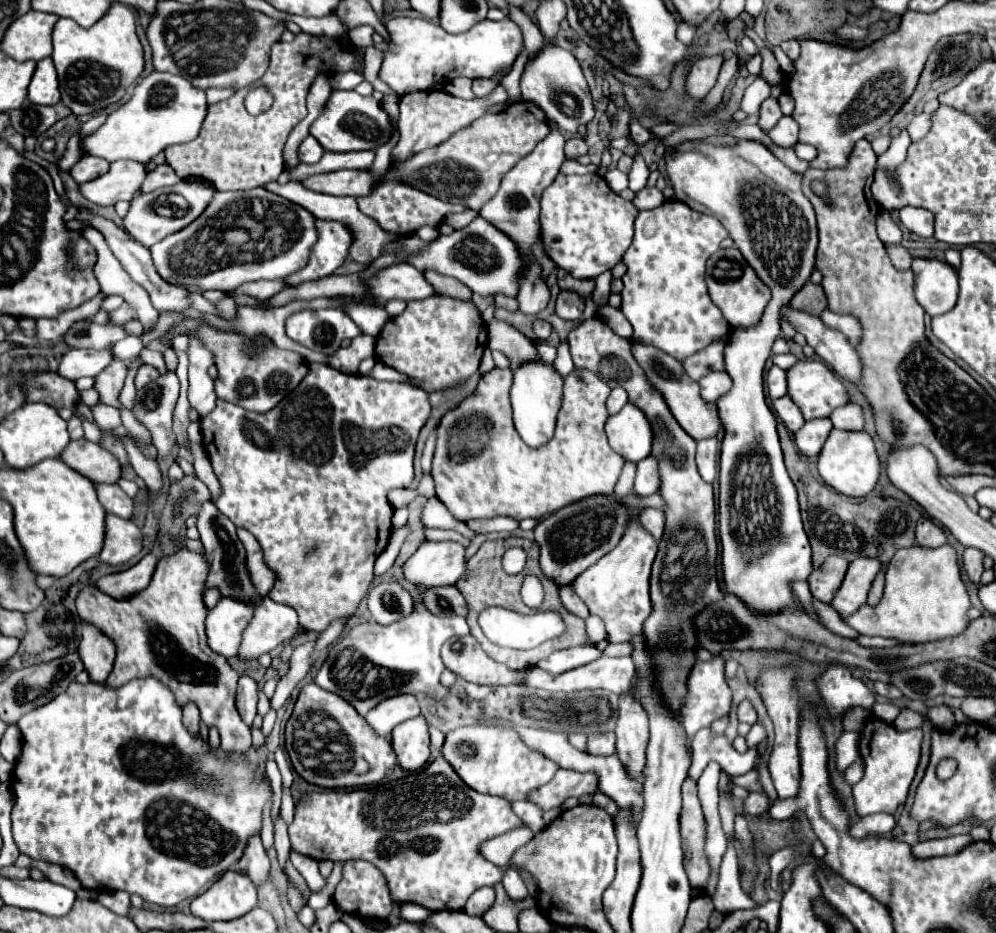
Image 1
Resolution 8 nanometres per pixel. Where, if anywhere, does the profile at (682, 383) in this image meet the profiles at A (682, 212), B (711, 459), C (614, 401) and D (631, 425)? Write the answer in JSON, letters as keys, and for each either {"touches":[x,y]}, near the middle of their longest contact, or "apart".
{"A":{"touches":[658,349]},"B":{"touches":[706,439]},"C":"apart","D":"apart"}

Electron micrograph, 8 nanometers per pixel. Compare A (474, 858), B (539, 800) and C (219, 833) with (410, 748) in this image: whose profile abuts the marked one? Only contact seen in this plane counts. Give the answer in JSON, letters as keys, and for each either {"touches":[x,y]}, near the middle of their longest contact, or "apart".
{"A":{"touches":[417,769]},"B":"apart","C":"apart"}

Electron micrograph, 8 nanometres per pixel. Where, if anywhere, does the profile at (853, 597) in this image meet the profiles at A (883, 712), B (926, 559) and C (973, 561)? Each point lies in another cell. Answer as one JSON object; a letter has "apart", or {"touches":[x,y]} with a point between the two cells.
{"A":"apart","B":{"touches":[856,610]},"C":"apart"}

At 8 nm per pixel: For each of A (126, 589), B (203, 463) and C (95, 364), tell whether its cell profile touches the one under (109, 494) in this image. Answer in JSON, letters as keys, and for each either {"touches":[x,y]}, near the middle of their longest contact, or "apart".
{"A":"apart","B":"apart","C":"apart"}

